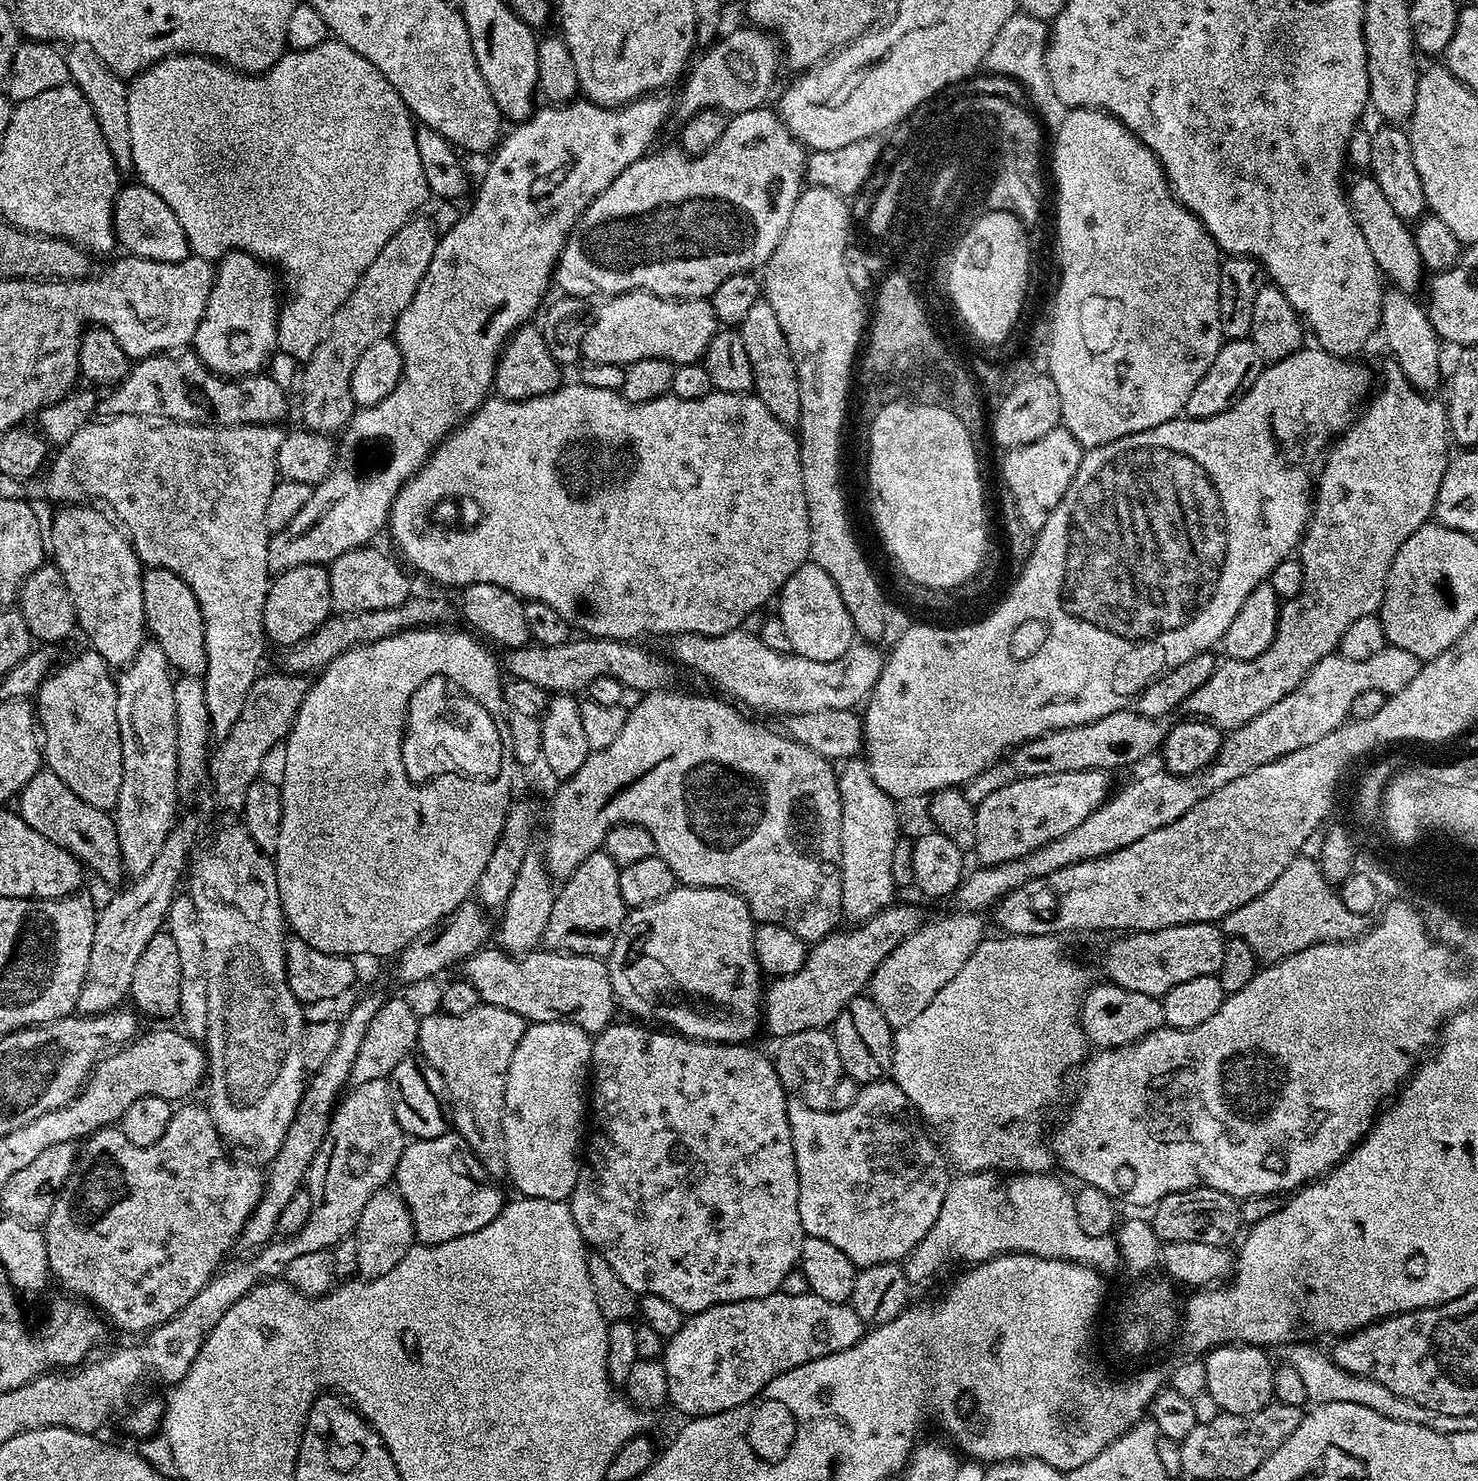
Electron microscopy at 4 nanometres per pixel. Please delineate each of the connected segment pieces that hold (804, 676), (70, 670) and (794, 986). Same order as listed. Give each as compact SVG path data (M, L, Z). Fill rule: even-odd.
M737 630L717 636L682 634L671 637L673 656L671 659L677 665L680 663L682 667L705 676L714 687L721 688L716 690L723 693L725 697L739 702L745 709L757 708L760 712L780 712L781 717L809 714L811 711L818 710L855 709L871 693L872 687L878 682L880 671L884 668L885 653L883 651L880 653L876 649L879 647L872 642L852 643L850 650L846 650L842 658L834 658L834 662L814 662L810 658L802 658L792 652L770 650L770 646L766 646L766 642L762 642L755 631L744 631Z
M85 650L73 660L65 659L49 674L34 697L34 707L42 725L42 760L47 771L58 774L82 802L105 810L115 809L122 782L122 742L118 730L116 681L110 666L98 653Z
M893 903L891 906L883 908L878 914L874 914L870 919L852 926L849 932L837 930L825 936L822 940L817 940L809 947L808 957L804 959L804 964L794 974L782 976L771 981L772 985L767 985L762 996L762 1024L775 1038L793 1036L802 1030L814 1030L815 1028L827 1029L835 1024L838 1014L855 996L861 995L865 991L866 985L871 981L874 970L902 942L910 935L915 928L919 928L922 923L922 915L916 908L911 908L908 904Z

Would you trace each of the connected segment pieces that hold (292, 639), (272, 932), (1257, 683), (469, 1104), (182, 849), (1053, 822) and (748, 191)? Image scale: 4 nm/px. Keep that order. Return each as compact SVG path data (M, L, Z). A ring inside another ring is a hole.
M303 564L279 573L268 585L264 607L264 634L269 641L287 650L305 640L333 615L328 568L323 564Z
M239 823L222 829L216 840L210 841L208 848L199 852L200 849L190 864L190 895L194 898L194 906L198 906L202 921L210 978L206 986L210 1022L202 1041L208 1057L206 1107L225 1145L233 1149L249 1148L260 1156L271 1158L282 1146L294 1122L306 1087L305 1009L294 990L290 990L288 981L288 953L284 936L286 921L278 890L276 865L273 857L263 852Z
M1395 366L1389 368L1388 377L1384 380L1384 389L1376 397L1373 395L1367 401L1366 407L1357 415L1353 424L1346 431L1340 433L1338 439L1331 445L1330 451L1323 457L1323 460L1325 459L1324 469L1321 472L1319 469L1318 479L1314 484L1314 499L1310 505L1310 519L1298 549L1298 559L1301 566L1304 567L1304 589L1294 599L1281 603L1274 642L1262 654L1258 654L1258 658L1250 658L1249 660L1225 659L1223 662L1217 663L1214 674L1210 674L1210 682L1198 686L1198 690L1194 690L1194 694L1190 694L1190 698L1184 700L1182 708L1183 711L1188 711L1185 713L1189 717L1206 720L1209 724L1221 730L1231 730L1246 726L1246 722L1258 718L1258 714L1262 714L1262 710L1270 710L1270 706L1274 706L1274 702L1282 702L1282 698L1286 698L1286 694L1294 691L1306 678L1306 674L1310 674L1314 665L1322 662L1322 658L1333 655L1339 649L1342 634L1346 634L1346 630L1353 622L1358 622L1358 618L1375 616L1379 613L1380 603L1384 601L1384 587L1388 585L1388 575L1392 569L1392 559L1396 557L1398 550L1402 550L1402 542L1406 542L1406 538L1410 538L1410 534L1414 534L1420 527L1433 519L1436 499L1438 498L1438 486L1442 486L1442 474L1446 474L1446 466L1450 459L1450 451L1448 452L1448 444L1450 445L1448 410L1443 399L1435 400L1432 397L1435 395L1414 388L1412 383L1402 374L1400 368Z
M481 1006L470 1010L470 1014L458 1014L451 1016L439 1010L433 1011L433 1016L424 1016L420 1022L420 1029L418 1030L418 1038L416 1043L418 1045L418 1052L423 1059L430 1062L430 1066L434 1066L434 1070L438 1070L438 1074L442 1074L442 1078L448 1087L448 1099L452 1102L452 1115L450 1117L451 1123L454 1125L454 1130L462 1138L466 1138L466 1142L470 1146L470 1150L474 1150L474 1154L478 1158L481 1166L488 1171L489 1177L501 1178L507 1177L508 1163L506 1162L506 1138L504 1137L504 1127L502 1126L502 1118L504 1117L504 1099L506 1098L506 1078L510 1070L510 1058L514 1058L514 1050L518 1050L518 1042L522 1042L522 1034L526 1027L524 1017L514 1014L514 1010L502 1010L501 1008L494 1008L491 1006Z
M181 815L176 824L166 834L158 858L154 858L150 870L133 879L129 888L121 887L116 897L105 908L96 913L94 942L90 946L90 966L78 994L76 1012L85 1016L100 1016L103 1012L114 1012L123 1000L129 999L134 978L134 966L146 950L146 942L165 927L170 910L170 902L176 895L180 879L185 879L196 842L196 820L192 816ZM124 888L124 889L123 889Z
M1091 768L1081 772L1042 774L1009 779L1000 788L992 788L975 805L974 855L981 865L1005 864L1038 850L1046 842L1070 834L1094 810L1108 799L1107 771Z
M761 106L754 110L735 113L729 119L726 130L722 130L722 138L718 138L718 142L714 142L712 149L705 152L703 156L691 157L687 152L673 148L668 148L665 152L653 151L651 154L645 154L641 160L635 160L630 167L622 170L622 174L618 174L618 178L614 178L614 182L610 182L606 191L598 194L598 198L594 198L592 205L584 211L580 216L580 221L576 223L575 229L568 235L568 240L560 252L560 261L556 263L554 273L557 285L566 283L569 276L572 280L585 280L590 287L604 292L600 294L608 296L618 296L621 292L641 291L655 296L665 296L668 300L703 300L711 298L714 290L718 290L718 286L722 286L722 282L726 282L726 278L739 272L751 273L753 270L763 269L764 265L768 263L770 254L774 254L774 250L790 222L790 214L794 214L796 200L806 184L804 175L806 149L804 145L792 135L791 130L786 127L784 121L773 109L771 112L768 106Z

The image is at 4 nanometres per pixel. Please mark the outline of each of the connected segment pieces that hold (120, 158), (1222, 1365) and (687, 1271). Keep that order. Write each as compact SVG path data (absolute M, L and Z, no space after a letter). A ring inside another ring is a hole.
M72 46L64 52L64 60L68 63L68 74L71 83L90 102L90 110L94 110L94 118L98 122L98 130L102 130L102 138L106 138L106 146L110 150L110 158L114 158L116 168L122 174L133 171L132 151L130 150L130 106L128 105L128 84L116 73L111 72L104 61L87 46Z
M1219 1344L1203 1357L1206 1370L1206 1396L1217 1404L1221 1413L1250 1415L1274 1400L1274 1360L1263 1347L1255 1344Z
M613 1022L607 1028L595 1033L592 1041L590 1080L594 1087L590 1092L590 1120L591 1123L593 1120L596 1125L593 1128L591 1125L590 1131L587 1133L586 1159L580 1165L580 1173L576 1179L576 1185L570 1199L567 1201L570 1210L574 1214L574 1226L578 1226L585 1245L591 1251L597 1252L602 1258L606 1258L606 1262L610 1262L610 1267L614 1269L614 1274L618 1274L618 1278L622 1278L622 1282L626 1282L629 1290L639 1294L641 1297L658 1295L658 1297L670 1302L671 1305L676 1306L683 1314L701 1312L715 1304L738 1302L739 1300L749 1300L750 1298L762 1298L763 1296L769 1296L772 1292L779 1292L782 1286L782 1278L786 1278L786 1274L797 1267L805 1235L802 1218L798 1214L798 1170L794 1162L794 1146L792 1145L790 1122L788 1121L789 1097L786 1095L783 1082L778 1078L775 1063L769 1057L767 1060L758 1049L751 1048L753 1045L748 1042L742 1044L713 1044L710 1040L689 1040L688 1037L679 1035L671 1030L657 1030L655 1027L641 1026L636 1022L628 1023L632 1024Z

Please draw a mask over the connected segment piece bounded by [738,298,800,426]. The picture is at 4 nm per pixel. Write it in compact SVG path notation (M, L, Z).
M760 299L746 314L746 318L738 326L742 342L746 342L746 354L750 354L750 366L754 370L754 394L778 418L778 422L789 426L800 423L800 395L798 394L798 378L792 355L786 342L786 334L782 334L782 326L778 326L778 314L774 314L774 306Z

